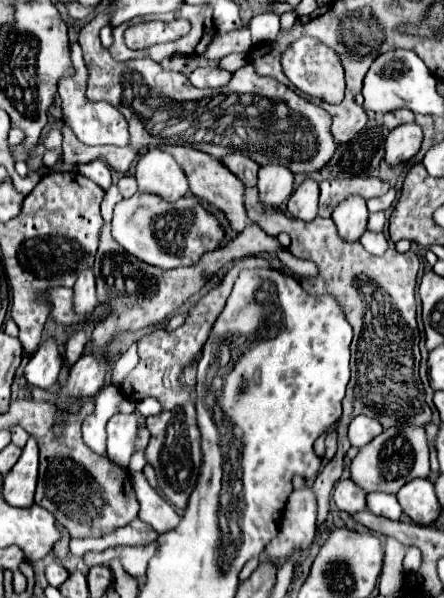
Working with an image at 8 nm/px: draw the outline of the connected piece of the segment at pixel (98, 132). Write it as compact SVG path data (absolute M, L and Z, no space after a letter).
M77 42L69 44L69 52L71 52L71 64L75 68L75 74L69 76L69 78L61 78L59 84L57 84L57 94L61 98L61 108L63 108L63 114L65 114L65 122L69 122L69 126L73 128L73 132L77 134L77 138L83 144L89 144L89 146L97 146L97 144L125 146L127 140L129 140L125 118L111 104L107 104L107 102L91 102L91 100L85 98L85 74L87 74L87 68L83 64L79 44Z

